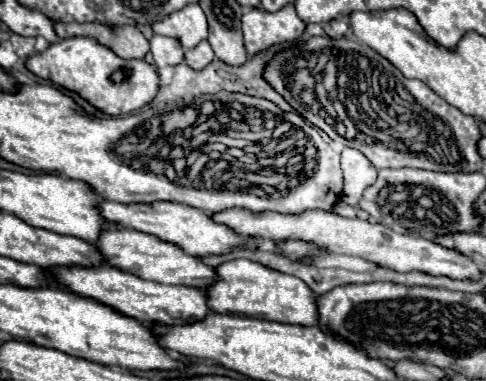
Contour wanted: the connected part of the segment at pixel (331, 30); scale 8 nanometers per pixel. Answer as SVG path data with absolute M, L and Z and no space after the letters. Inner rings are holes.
M342 20L326 22L326 24L322 24L322 28L324 28L326 36L330 36L330 38L342 38L342 36L350 30L350 28L348 28L348 24L346 24L346 22L342 22Z

